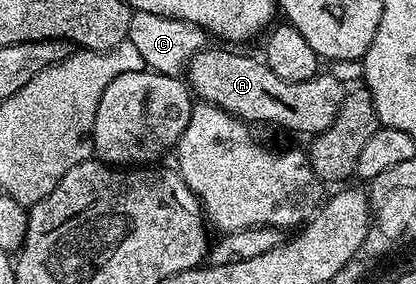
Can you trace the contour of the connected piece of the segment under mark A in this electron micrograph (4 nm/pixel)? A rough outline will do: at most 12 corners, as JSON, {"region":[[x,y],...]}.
{"region":[[229,46],[188,60],[198,101],[243,121],[316,134],[347,91],[318,74],[287,82]]}

